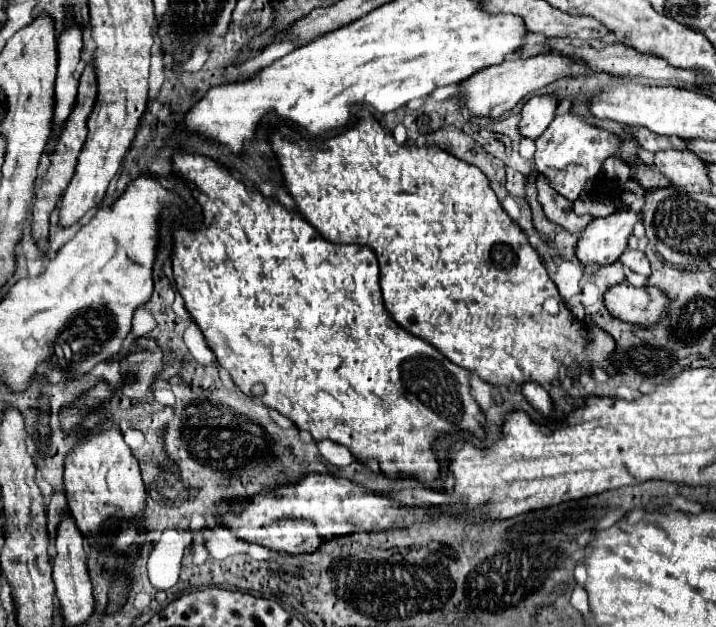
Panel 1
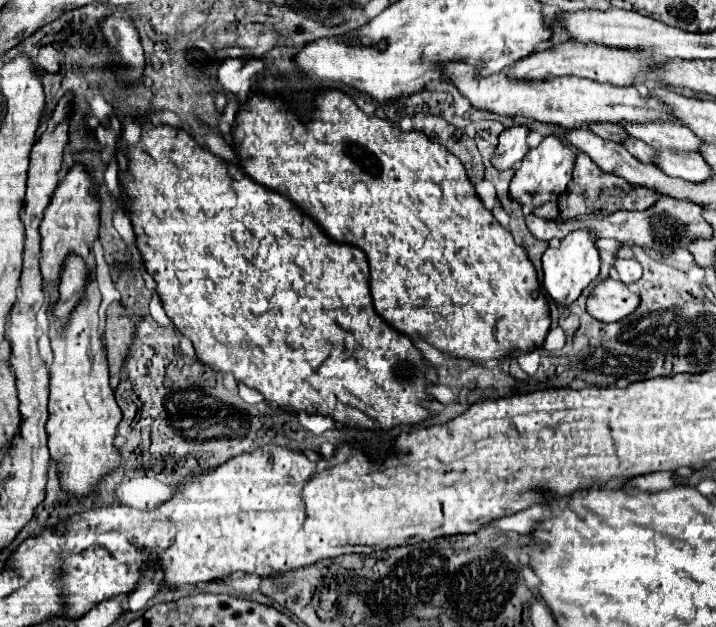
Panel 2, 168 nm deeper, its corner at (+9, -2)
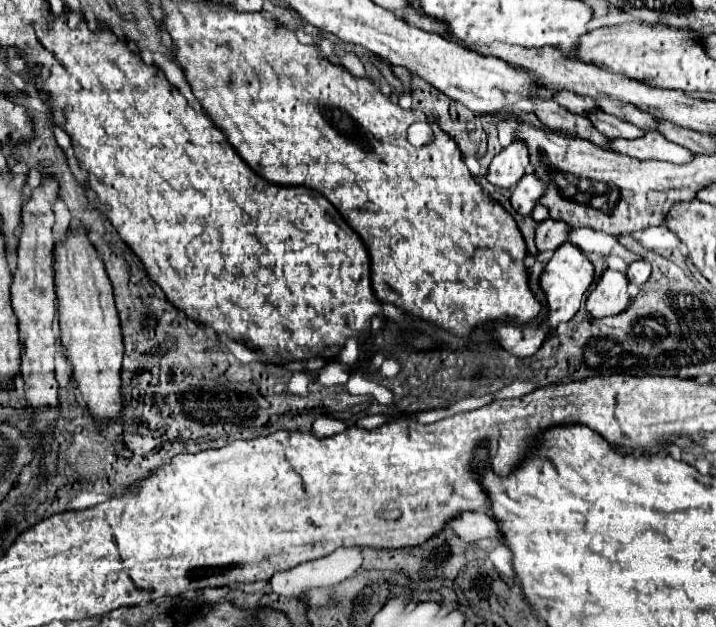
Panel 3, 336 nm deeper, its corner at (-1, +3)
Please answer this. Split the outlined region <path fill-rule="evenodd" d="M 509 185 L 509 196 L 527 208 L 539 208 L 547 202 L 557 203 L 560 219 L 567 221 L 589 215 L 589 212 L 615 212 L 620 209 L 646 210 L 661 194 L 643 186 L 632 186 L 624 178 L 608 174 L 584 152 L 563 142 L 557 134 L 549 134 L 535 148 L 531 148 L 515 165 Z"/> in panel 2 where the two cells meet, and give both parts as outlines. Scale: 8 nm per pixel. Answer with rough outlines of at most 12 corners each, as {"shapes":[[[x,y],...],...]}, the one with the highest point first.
{"shapes":[[[549,134],[515,165],[509,196],[558,202],[579,151]],[[579,152],[556,203],[567,221],[591,210],[646,210],[661,194],[608,174]]]}

